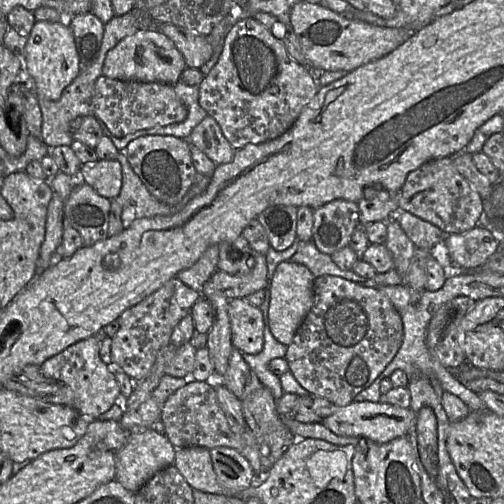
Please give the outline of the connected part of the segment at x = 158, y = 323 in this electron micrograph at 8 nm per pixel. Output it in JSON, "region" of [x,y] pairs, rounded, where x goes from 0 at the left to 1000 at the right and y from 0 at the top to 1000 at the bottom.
{"region":[[[345,550],[234,631],[236,653],[222,669],[220,718],[262,750],[264,768],[298,740],[315,694],[339,681],[345,651],[379,621],[397,589],[397,579]]]}

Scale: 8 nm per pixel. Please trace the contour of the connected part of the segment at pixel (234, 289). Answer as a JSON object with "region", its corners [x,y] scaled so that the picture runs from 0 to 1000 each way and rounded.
{"region":[[[502,502],[506,528],[490,546],[458,546],[429,536],[415,558],[450,591],[488,591],[492,585],[526,573],[532,565],[532,532],[528,506]]]}

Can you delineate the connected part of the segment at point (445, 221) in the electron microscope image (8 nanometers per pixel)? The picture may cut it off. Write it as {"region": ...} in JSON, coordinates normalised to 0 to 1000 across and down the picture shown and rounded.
{"region":[[[895,310],[855,317],[813,341],[790,383],[790,407],[794,417],[808,419],[837,437],[853,440],[875,454],[883,464],[911,464],[929,458],[948,444],[958,442],[954,440],[956,425],[964,431],[952,387],[909,341]]]}

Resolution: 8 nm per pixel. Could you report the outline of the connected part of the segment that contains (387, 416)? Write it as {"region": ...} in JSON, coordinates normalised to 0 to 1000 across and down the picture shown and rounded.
{"region":[[[698,798],[687,806],[663,806],[653,825],[635,839],[673,865],[730,871],[744,879],[772,879],[792,867],[808,865],[823,819],[815,810],[798,810],[758,798]]]}

